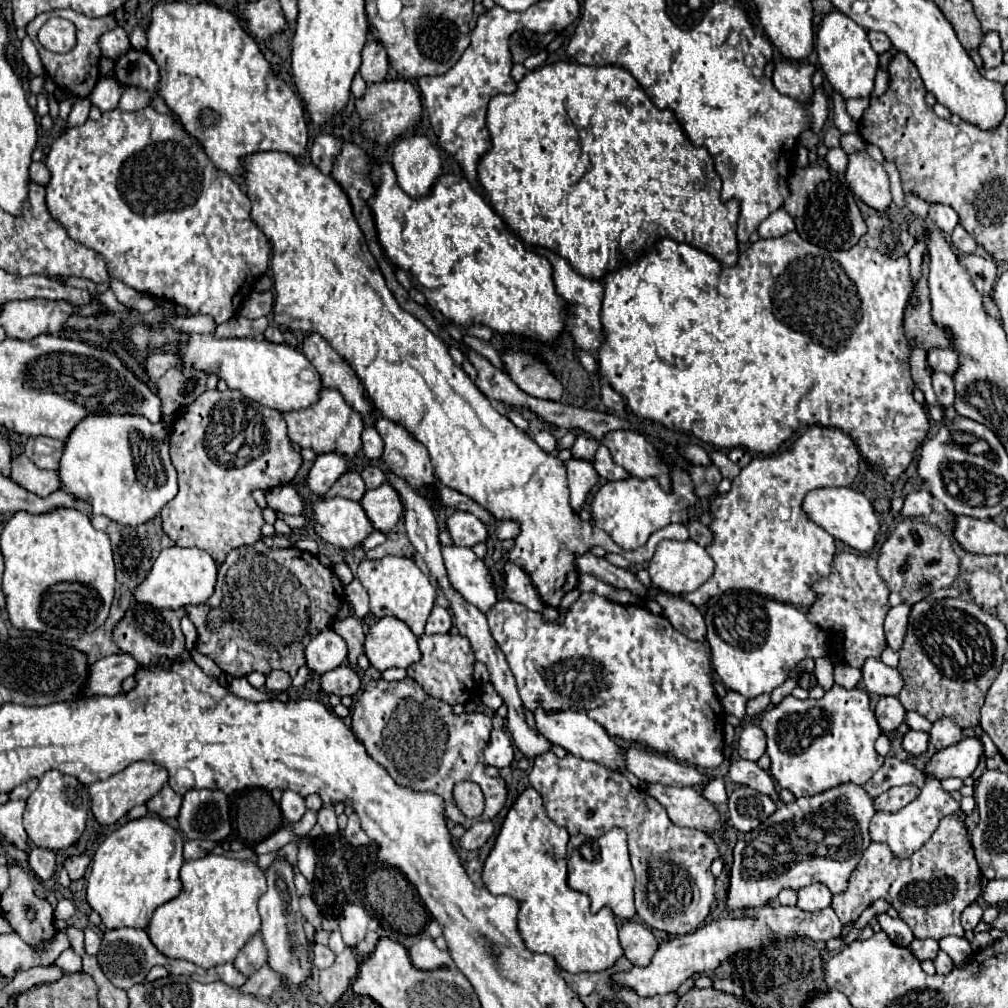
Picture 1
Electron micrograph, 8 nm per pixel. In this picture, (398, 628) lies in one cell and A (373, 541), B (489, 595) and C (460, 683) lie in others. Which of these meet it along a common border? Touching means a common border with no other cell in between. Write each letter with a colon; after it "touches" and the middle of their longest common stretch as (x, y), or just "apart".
A: apart
B: apart
C: touches (420, 653)

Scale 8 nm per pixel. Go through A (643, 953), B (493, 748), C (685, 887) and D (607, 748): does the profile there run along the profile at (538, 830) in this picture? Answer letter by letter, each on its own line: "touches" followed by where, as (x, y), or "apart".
A: touches (619, 941)
B: apart
C: touches (547, 813)
D: apart

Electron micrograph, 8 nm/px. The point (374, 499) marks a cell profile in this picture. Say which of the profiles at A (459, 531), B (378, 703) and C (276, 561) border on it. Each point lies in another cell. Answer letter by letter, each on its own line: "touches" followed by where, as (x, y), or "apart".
A: apart
B: apart
C: apart

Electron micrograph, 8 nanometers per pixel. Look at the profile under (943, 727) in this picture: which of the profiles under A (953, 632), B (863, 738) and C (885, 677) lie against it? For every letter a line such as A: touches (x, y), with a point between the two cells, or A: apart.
A: touches (952, 721)
B: apart
C: apart

